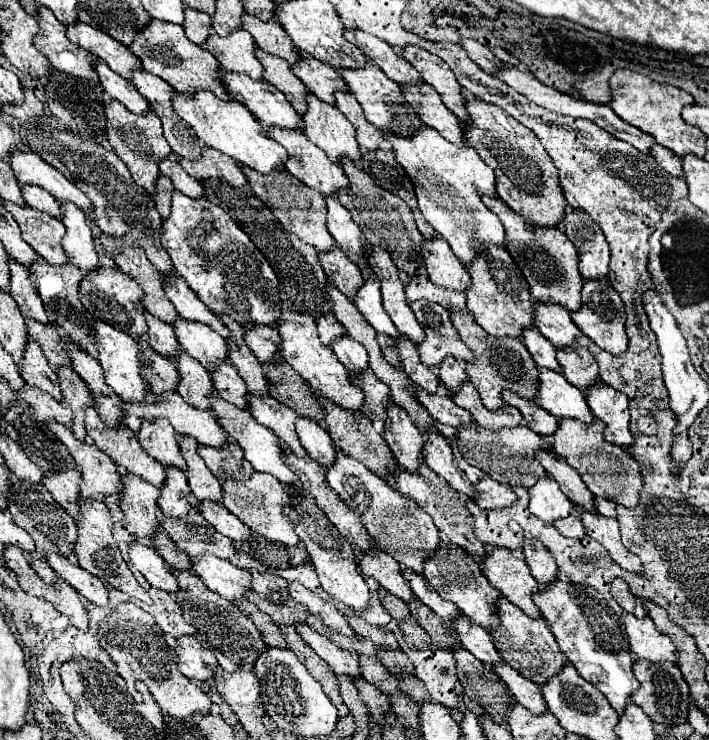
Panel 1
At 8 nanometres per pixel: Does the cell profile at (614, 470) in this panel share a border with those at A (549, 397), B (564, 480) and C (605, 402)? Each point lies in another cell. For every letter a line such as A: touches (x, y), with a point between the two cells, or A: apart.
A: touches (579, 420)
B: touches (575, 470)
C: touches (603, 435)

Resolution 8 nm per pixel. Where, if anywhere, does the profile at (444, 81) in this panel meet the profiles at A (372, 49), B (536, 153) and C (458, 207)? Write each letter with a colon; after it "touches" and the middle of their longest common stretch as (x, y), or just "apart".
A: touches (414, 67)
B: touches (467, 112)
C: apart

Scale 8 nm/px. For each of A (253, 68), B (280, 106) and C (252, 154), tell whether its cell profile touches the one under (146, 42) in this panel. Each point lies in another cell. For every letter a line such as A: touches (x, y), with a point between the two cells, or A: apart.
A: touches (214, 57)
B: touches (225, 85)
C: touches (204, 89)

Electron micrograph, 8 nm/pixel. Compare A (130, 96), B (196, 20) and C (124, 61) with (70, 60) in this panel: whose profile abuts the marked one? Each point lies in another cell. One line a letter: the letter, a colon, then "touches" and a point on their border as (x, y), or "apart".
A: touches (96, 70)
B: apart
C: touches (79, 45)

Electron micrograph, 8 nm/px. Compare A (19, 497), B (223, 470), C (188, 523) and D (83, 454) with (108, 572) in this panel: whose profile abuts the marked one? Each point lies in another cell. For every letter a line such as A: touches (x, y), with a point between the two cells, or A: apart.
A: touches (76, 542)
B: apart
C: apart
D: touches (91, 499)

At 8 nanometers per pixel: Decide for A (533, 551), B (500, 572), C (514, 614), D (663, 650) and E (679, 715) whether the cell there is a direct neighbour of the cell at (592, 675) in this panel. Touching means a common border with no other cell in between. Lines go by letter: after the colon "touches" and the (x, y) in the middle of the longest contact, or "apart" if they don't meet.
A: touches (550, 583)
B: touches (535, 603)
C: touches (554, 639)
D: touches (627, 639)
E: touches (635, 678)

